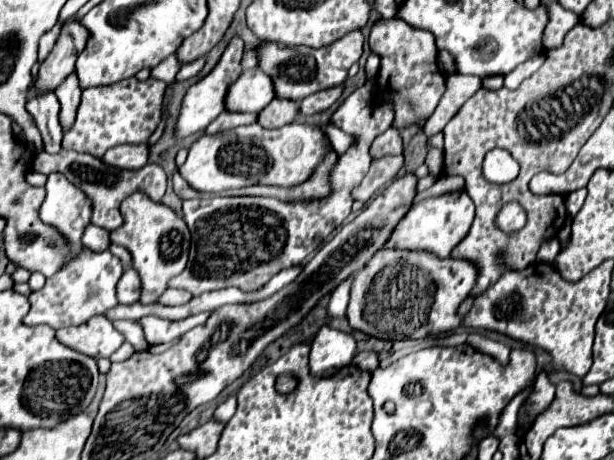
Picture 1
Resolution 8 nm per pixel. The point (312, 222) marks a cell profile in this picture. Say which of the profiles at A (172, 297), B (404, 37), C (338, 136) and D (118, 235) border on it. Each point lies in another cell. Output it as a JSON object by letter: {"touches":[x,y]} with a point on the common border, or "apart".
{"A":{"touches":[182,289]},"B":{"touches":[393,114]},"C":{"touches":[346,134]},"D":{"touches":[187,254]}}

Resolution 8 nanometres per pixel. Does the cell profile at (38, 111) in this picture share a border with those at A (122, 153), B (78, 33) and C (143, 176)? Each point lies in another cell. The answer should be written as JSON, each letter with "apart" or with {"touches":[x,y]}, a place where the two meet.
{"A":"apart","B":{"touches":[43,94]},"C":{"touches":[53,153]}}

